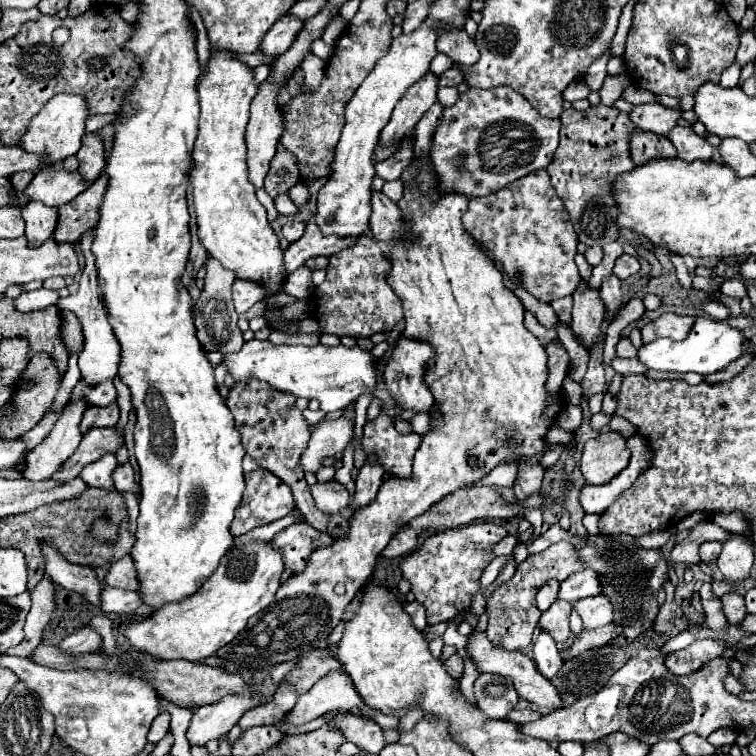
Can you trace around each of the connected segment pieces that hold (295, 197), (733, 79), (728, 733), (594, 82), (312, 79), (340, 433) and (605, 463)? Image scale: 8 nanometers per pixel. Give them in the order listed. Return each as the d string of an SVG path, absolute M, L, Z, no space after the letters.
M297 183L291 191L289 191L289 197L291 197L291 201L297 205L297 207L303 207L303 205L307 205L309 203L309 187L305 185L305 183Z
M739 61L731 63L731 67L727 67L721 75L721 87L735 87L739 83L739 75L741 75L741 65Z
M719 729L719 731L713 731L707 739L713 747L721 747L721 745L735 745L735 731L733 729Z
M607 49L585 73L585 81L591 91L599 91L603 85L603 79L607 77L607 61L611 59L611 49Z
M309 53L309 55L305 55L305 59L301 63L301 69L304 73L304 89L306 91L317 89L321 85L321 79L323 79L325 61L321 61L317 55Z
M339 417L335 421L321 421L315 425L309 445L301 457L303 469L317 473L321 467L321 459L333 457L335 453L343 451L345 445L353 437L353 421L347 417Z
M605 431L583 445L581 473L587 483L609 483L623 467L627 467L631 453L627 451L627 439L617 431Z

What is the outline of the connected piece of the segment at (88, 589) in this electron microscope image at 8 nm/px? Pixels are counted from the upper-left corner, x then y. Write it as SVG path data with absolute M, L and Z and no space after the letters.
M41 543L43 555L47 559L47 575L61 587L79 593L85 597L89 603L99 605L99 593L101 593L101 583L97 579L97 573L93 567L83 567L69 563L59 555L59 551L51 543Z

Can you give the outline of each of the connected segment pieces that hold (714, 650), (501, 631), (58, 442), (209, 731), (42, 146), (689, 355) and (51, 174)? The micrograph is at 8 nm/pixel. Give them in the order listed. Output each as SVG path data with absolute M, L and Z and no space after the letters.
M701 639L681 651L669 653L665 659L665 667L673 675L691 675L697 669L701 669L707 661L721 657L725 649L727 649L725 643L719 643L713 639Z
M567 541L547 547L543 553L529 555L523 563L519 563L515 575L507 583L499 585L489 595L489 599L487 599L489 625L485 629L487 639L491 639L491 643L495 643L497 647L505 647L509 651L519 651L519 649L529 647L529 643L533 639L533 631L535 631L539 615L541 615L541 611L535 607L535 595L537 595L539 587L543 587L543 583L547 583L549 579L555 579L561 583L563 579L567 579L569 575L573 575L581 569L583 569L583 563L579 561L575 547Z
M85 399L67 403L49 435L31 451L31 455L27 455L27 469L23 473L25 479L39 481L51 477L71 455L71 451L77 449L81 439L79 419L83 419L87 407L89 403Z
M225 695L219 703L201 705L187 731L187 739L191 745L205 745L209 739L219 739L227 733L245 711L257 707L255 699L239 699L239 695Z
M55 95L29 123L21 147L27 153L39 155L43 165L53 165L63 161L69 155L75 155L81 147L81 137L85 135L85 119L87 119L87 101L81 95Z
M697 317L697 323L693 325L693 329L685 341L657 339L653 343L643 345L637 351L637 357L643 365L647 365L649 369L655 369L655 371L679 371L679 373L695 371L695 373L707 377L711 373L725 369L735 359L739 359L743 355L745 341L747 341L747 337L737 327L731 327L723 321L711 321L705 317Z
M45 167L33 177L29 187L25 189L25 195L29 195L33 201L43 201L49 207L59 207L75 199L89 185L91 183L87 183L79 175L79 171L65 171L63 167Z

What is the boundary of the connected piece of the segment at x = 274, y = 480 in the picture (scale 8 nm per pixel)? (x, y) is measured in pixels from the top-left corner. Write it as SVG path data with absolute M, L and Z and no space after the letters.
M255 469L251 473L245 473L245 493L243 493L239 507L235 509L235 519L231 521L231 535L239 537L259 525L277 521L277 519L285 517L293 507L295 507L295 501L293 501L291 489L287 487L287 483L283 483L279 477L275 477L271 471Z

